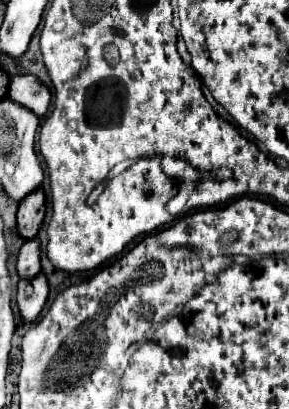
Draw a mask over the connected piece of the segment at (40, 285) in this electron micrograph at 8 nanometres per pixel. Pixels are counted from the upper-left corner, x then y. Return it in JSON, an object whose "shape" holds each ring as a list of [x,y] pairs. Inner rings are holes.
{"shape":[[[39,273],[35,279],[21,279],[17,285],[17,307],[19,307],[19,315],[23,323],[31,323],[37,319],[37,315],[41,313],[45,301],[47,301],[47,279],[43,273]],[[31,285],[33,287],[33,295],[27,299],[25,297],[25,287]]]}

